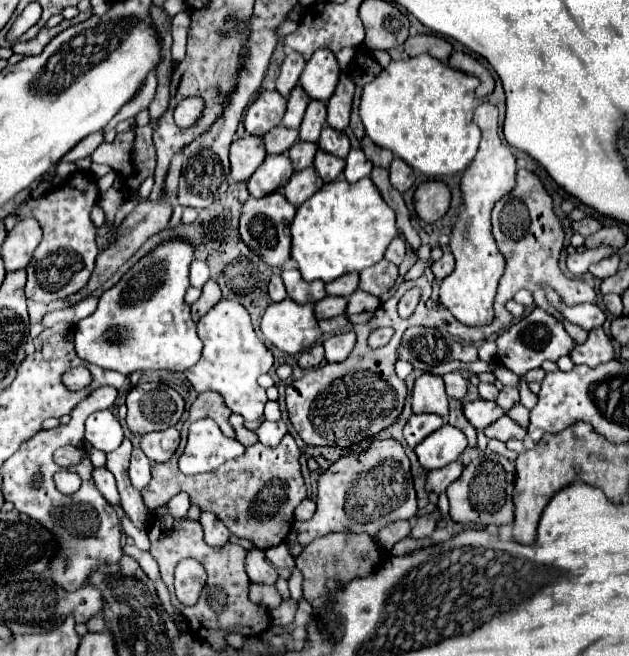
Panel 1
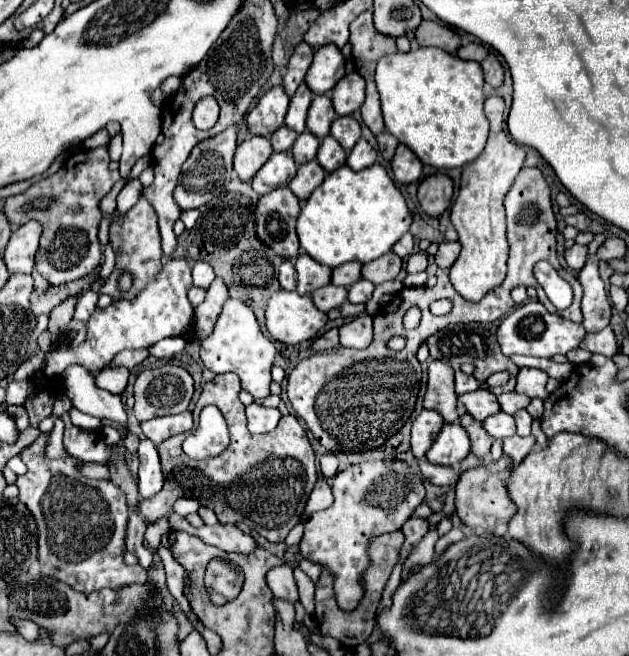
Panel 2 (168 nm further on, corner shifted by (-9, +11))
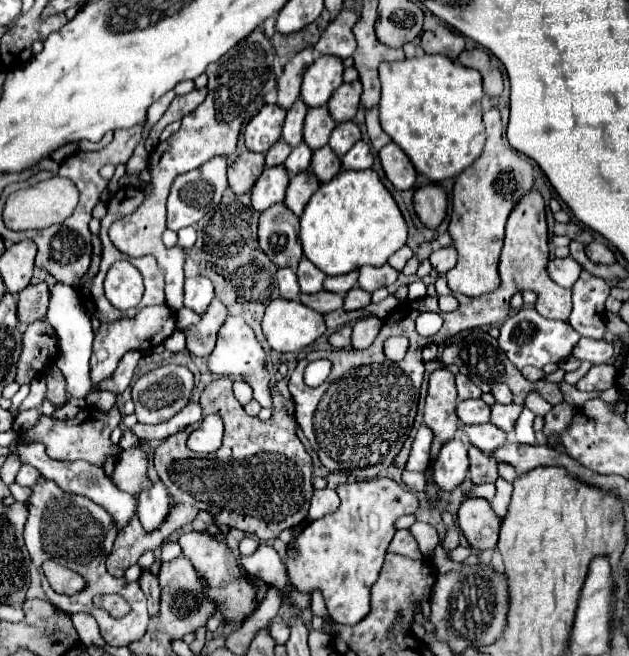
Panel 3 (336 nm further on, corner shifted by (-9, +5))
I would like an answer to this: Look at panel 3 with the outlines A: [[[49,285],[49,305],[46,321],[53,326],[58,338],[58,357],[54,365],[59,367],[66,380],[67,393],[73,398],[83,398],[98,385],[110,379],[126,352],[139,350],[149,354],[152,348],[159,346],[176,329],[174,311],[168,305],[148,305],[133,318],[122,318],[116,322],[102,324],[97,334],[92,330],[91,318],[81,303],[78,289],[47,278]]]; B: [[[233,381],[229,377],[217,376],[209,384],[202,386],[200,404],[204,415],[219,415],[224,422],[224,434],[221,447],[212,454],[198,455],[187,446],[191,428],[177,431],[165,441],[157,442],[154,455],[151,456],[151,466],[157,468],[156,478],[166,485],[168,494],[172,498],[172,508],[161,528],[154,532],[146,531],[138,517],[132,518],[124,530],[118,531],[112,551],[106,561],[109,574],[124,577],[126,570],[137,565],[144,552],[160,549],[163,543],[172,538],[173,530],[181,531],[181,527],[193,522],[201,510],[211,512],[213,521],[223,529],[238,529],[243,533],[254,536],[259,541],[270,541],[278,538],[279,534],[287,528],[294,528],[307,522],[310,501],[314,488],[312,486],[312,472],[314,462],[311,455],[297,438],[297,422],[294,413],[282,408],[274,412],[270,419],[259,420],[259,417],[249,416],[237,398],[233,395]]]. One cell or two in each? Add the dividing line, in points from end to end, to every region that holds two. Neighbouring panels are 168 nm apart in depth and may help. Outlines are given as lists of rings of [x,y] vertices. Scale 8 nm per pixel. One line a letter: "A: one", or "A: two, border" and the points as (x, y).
A: two, border (94, 335), (88, 372), (93, 388)
B: one

